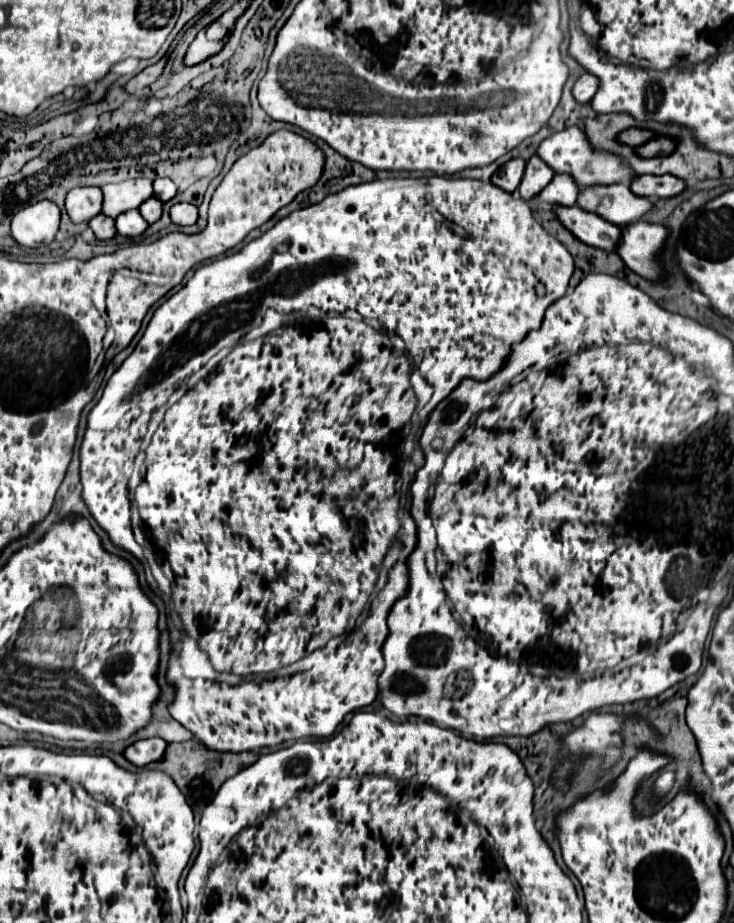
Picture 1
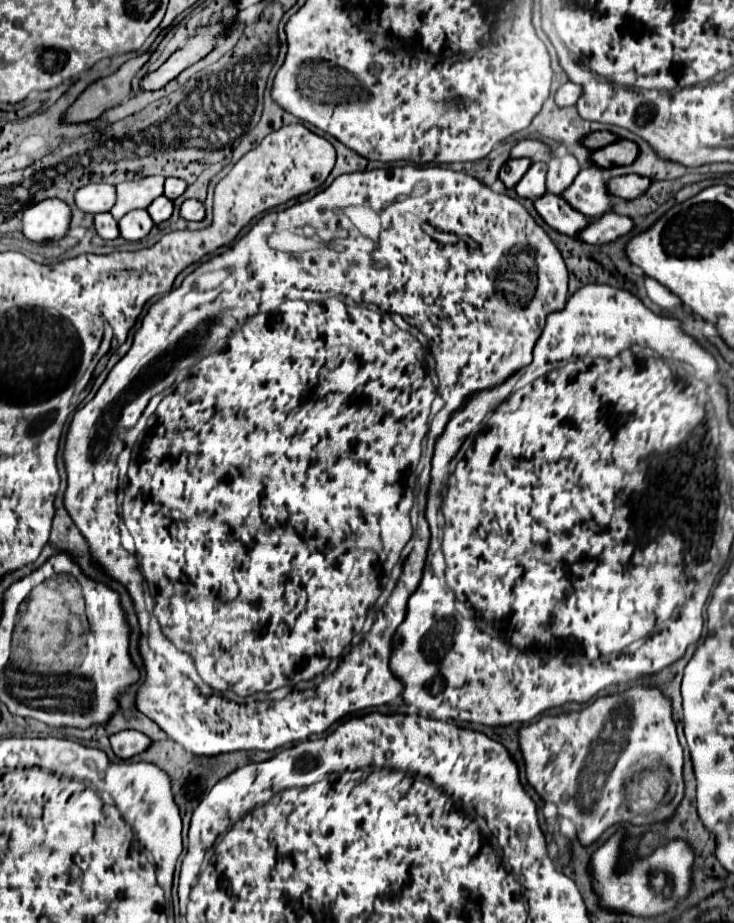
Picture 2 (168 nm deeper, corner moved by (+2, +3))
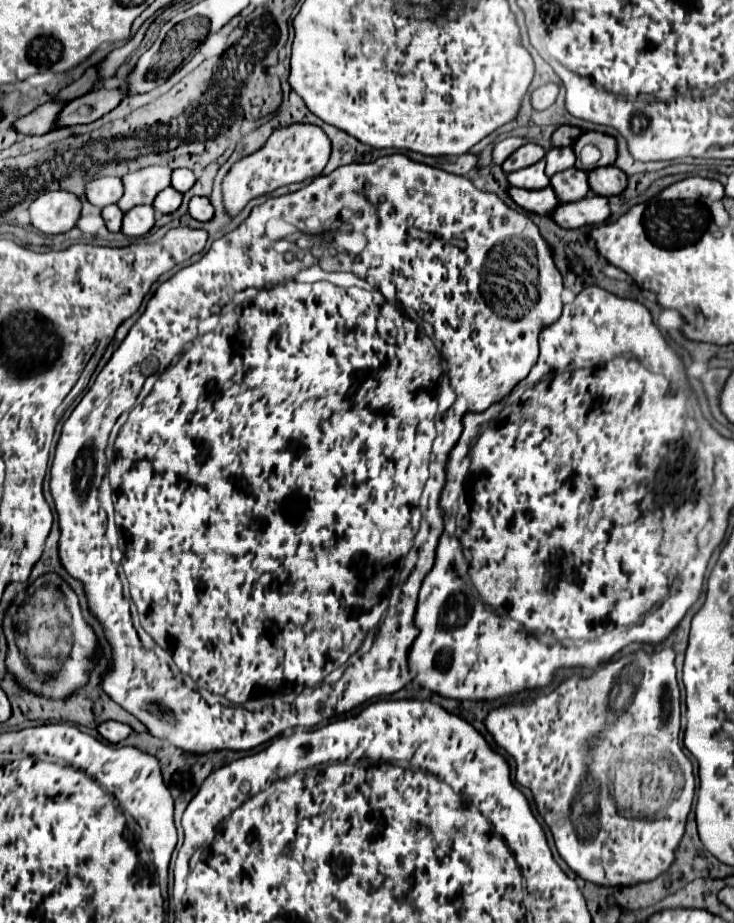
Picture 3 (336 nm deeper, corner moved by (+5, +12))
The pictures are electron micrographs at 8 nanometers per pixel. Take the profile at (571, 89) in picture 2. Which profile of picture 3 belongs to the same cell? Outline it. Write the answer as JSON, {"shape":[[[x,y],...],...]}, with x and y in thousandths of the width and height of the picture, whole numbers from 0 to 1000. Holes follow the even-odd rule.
{"shape":[[[744,90],[744,92],[733,94],[725,101],[725,116],[730,116],[730,118],[749,116],[757,109],[760,101],[763,101],[763,92],[757,92],[757,90]]]}

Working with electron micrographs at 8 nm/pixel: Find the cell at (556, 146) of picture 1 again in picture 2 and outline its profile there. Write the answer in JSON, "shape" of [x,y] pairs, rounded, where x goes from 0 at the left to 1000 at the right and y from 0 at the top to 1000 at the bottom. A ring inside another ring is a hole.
{"shape":[[[710,152],[696,160],[696,171],[729,171],[729,167],[748,167],[748,160],[734,152]]]}

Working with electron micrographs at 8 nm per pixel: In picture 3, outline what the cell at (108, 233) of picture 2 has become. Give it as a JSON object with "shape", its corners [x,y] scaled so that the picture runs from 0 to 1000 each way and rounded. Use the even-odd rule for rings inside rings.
{"shape":[[[158,222],[142,224],[142,226],[139,226],[139,237],[144,239],[147,250],[153,250],[153,252],[161,252],[161,250],[163,250],[163,244],[166,244],[166,229],[163,229]]]}

